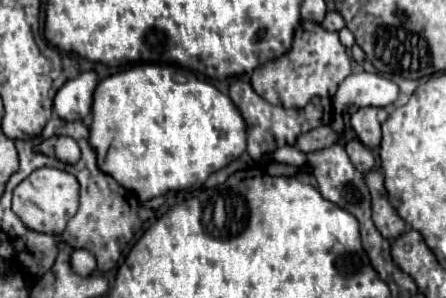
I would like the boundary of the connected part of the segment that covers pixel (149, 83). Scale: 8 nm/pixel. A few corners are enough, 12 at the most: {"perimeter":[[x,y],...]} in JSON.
{"perimeter":[[144,63],[96,87],[98,167],[148,201],[246,151],[232,99]]}

